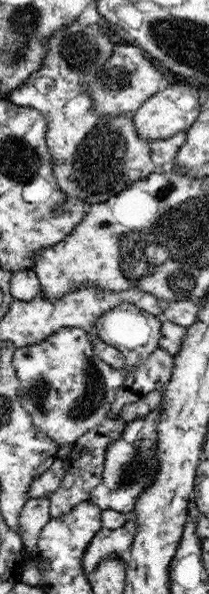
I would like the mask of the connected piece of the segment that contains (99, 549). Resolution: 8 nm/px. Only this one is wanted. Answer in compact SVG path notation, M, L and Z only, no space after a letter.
M129 515L128 519L124 521L123 527L114 530L103 528L98 531L83 557L87 576L91 571L95 571L95 567L107 555L118 555L119 559L128 563L131 541L135 537L134 519L135 516Z

